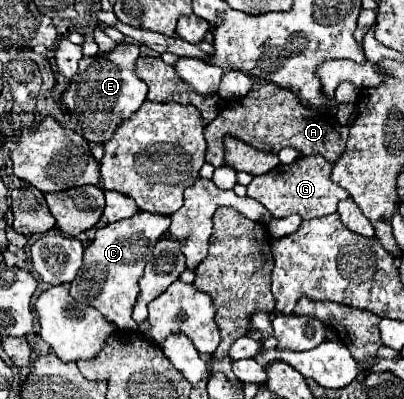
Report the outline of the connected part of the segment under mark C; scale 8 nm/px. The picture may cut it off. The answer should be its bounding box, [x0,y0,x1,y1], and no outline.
[71,212,169,330]

